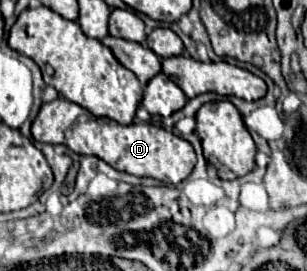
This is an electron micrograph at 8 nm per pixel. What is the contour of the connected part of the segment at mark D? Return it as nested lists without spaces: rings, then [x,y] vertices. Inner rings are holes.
[[[57,98],[41,106],[37,118],[33,120],[31,134],[37,142],[65,144],[75,154],[97,156],[109,166],[113,166],[115,170],[141,176],[141,178],[155,178],[159,182],[173,184],[173,186],[183,182],[193,172],[193,166],[195,166],[193,146],[187,140],[167,132],[165,128],[157,128],[151,124],[147,126],[141,122],[123,126],[109,118],[97,118],[89,110],[65,98]]]

